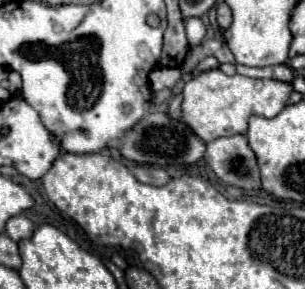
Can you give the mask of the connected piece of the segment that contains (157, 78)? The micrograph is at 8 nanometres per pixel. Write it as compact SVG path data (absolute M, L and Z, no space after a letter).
M155 67L151 73L149 73L149 85L153 91L161 91L165 87L173 87L181 81L181 71L175 67Z

